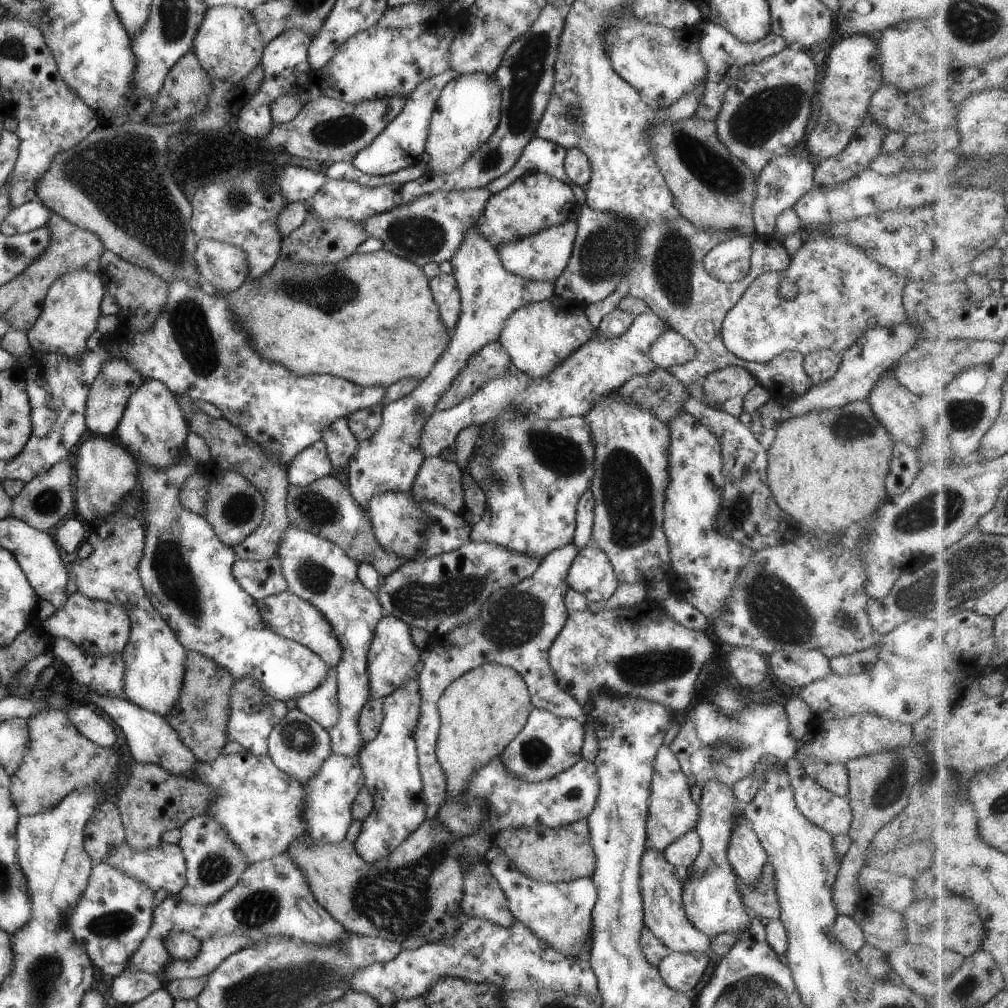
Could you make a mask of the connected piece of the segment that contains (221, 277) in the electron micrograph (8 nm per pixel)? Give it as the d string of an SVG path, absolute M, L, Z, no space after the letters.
M200 239L193 255L201 282L216 292L239 290L249 276L247 254L240 247L216 239Z

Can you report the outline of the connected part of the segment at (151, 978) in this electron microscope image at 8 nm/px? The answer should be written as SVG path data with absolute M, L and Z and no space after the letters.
M122 972L112 982L112 998L118 1006L130 1006L162 987L161 977L152 973Z

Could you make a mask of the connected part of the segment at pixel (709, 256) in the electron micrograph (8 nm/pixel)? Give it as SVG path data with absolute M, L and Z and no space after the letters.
M756 232L749 235L736 235L721 242L703 256L704 268L714 278L725 283L742 280L751 267L753 242Z

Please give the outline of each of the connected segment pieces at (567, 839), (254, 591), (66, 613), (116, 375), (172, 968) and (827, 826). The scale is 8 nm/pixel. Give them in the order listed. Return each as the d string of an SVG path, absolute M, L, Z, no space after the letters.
M587 819L550 829L544 825L530 828L507 828L492 837L492 844L501 848L520 872L541 883L567 883L582 877L592 878L596 857L590 840Z
M276 556L263 561L236 559L231 573L255 601L287 590L281 562Z
M72 593L62 608L56 609L54 614L41 621L40 628L50 638L67 638L81 646L88 654L102 656L123 650L129 639L131 620L124 607Z
M110 357L104 361L98 376L94 379L91 389L87 394L87 407L85 423L88 434L101 437L115 434L116 427L120 424L122 415L130 395L146 380L124 357Z
M222 935L201 942L198 956L191 961L171 960L162 974L166 982L176 979L206 978L222 961L231 954L254 942L245 936Z
M795 758L787 761L784 768L790 777L797 809L812 824L831 835L846 835L853 819L848 797L822 788L806 774L805 768Z

